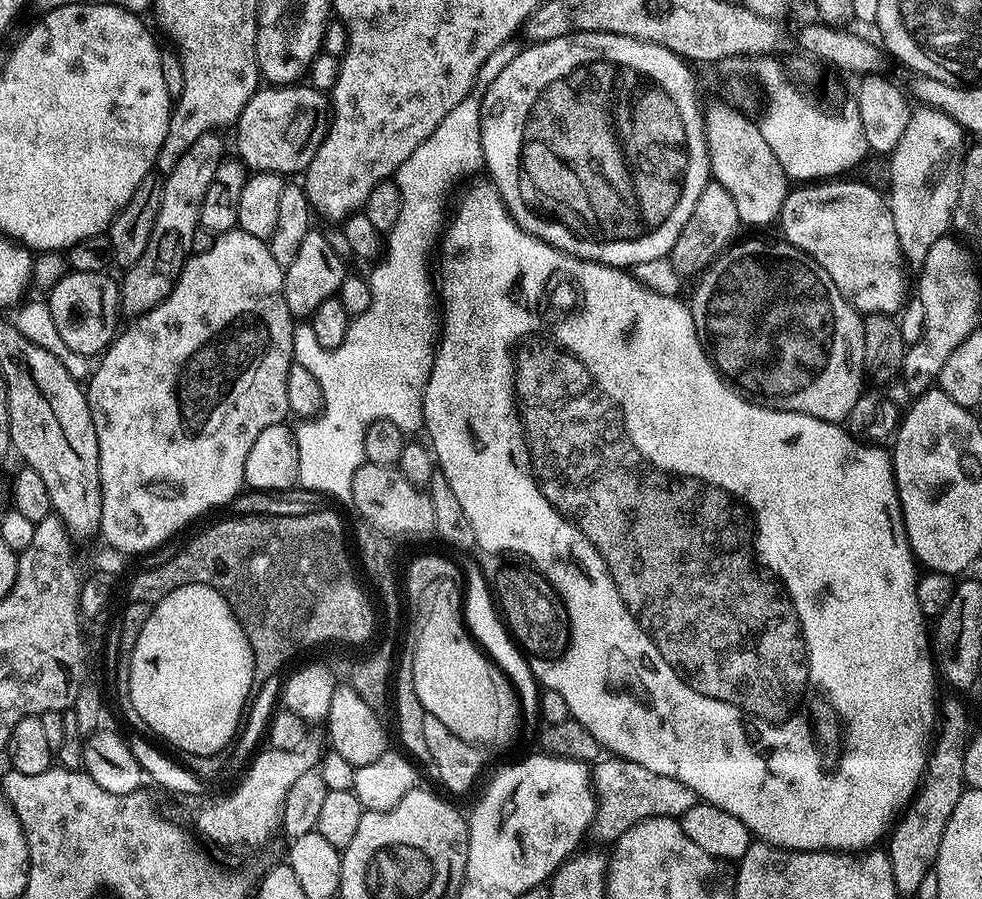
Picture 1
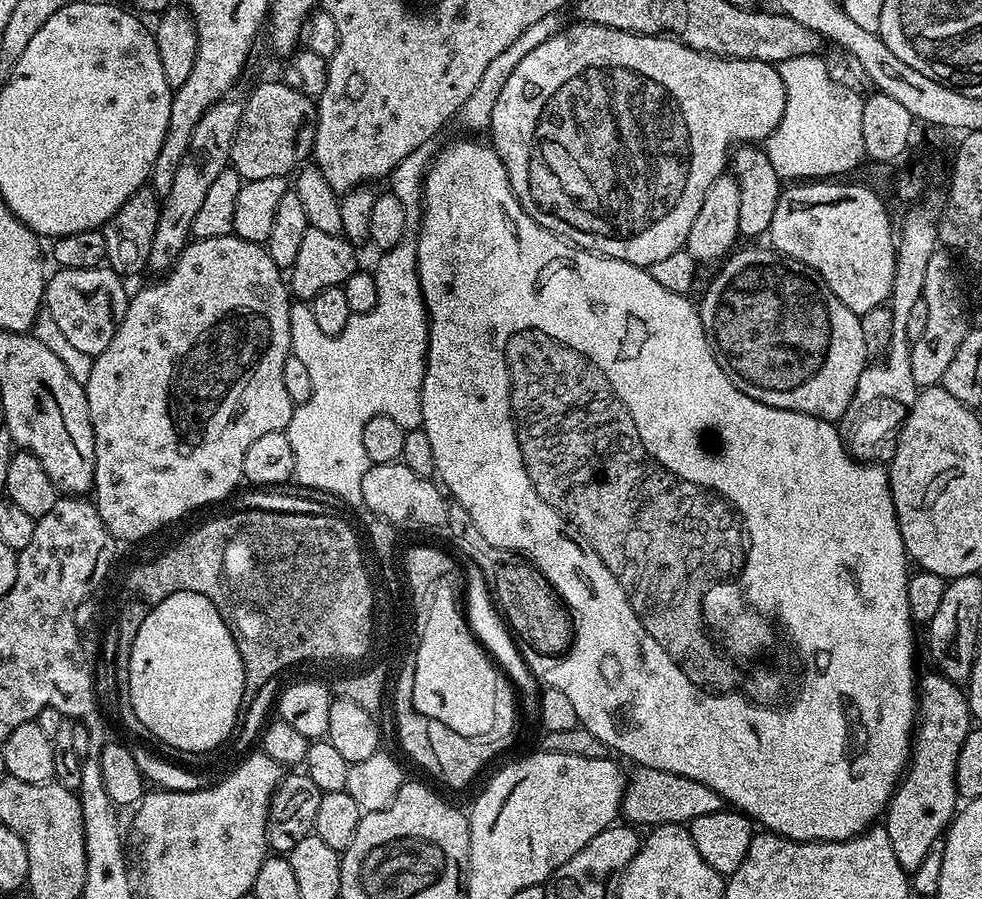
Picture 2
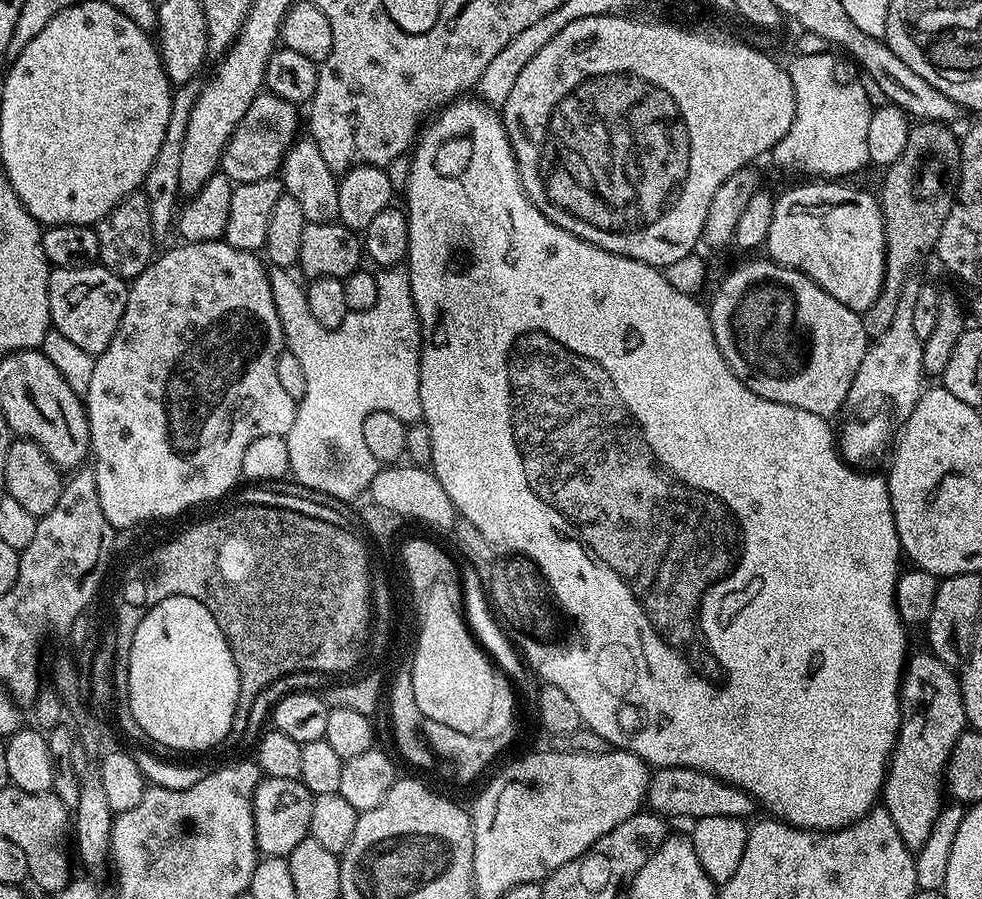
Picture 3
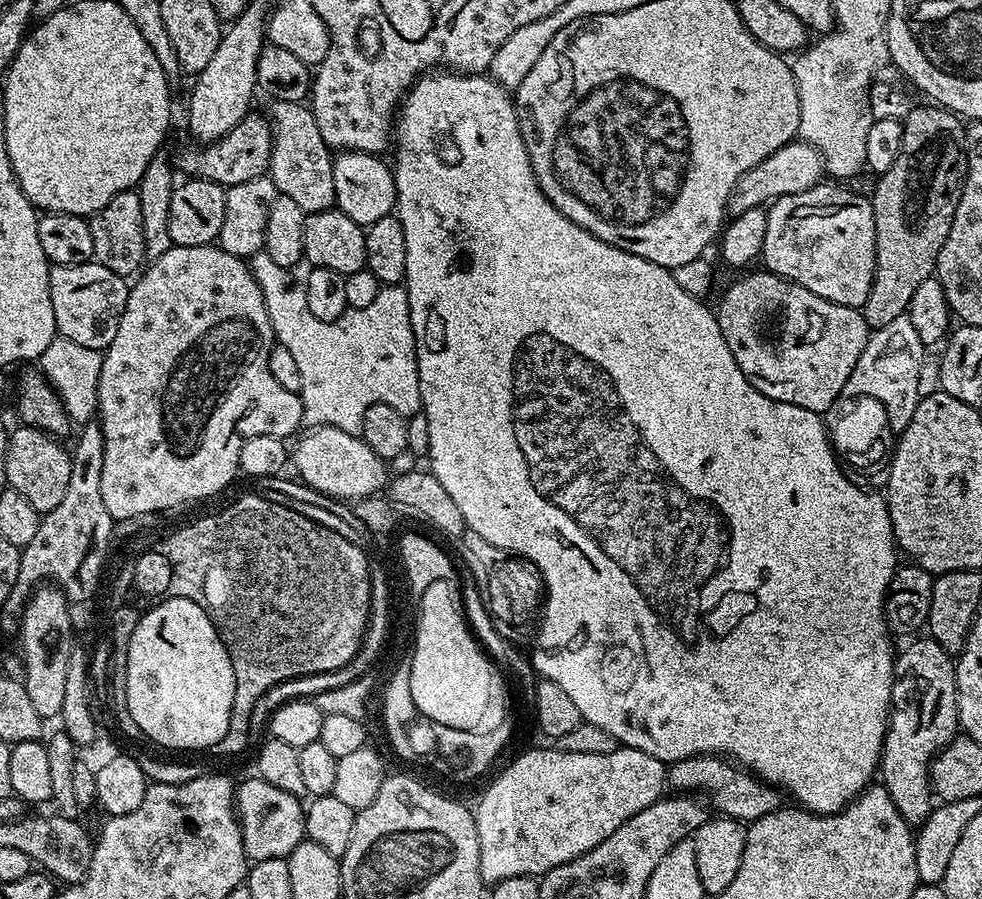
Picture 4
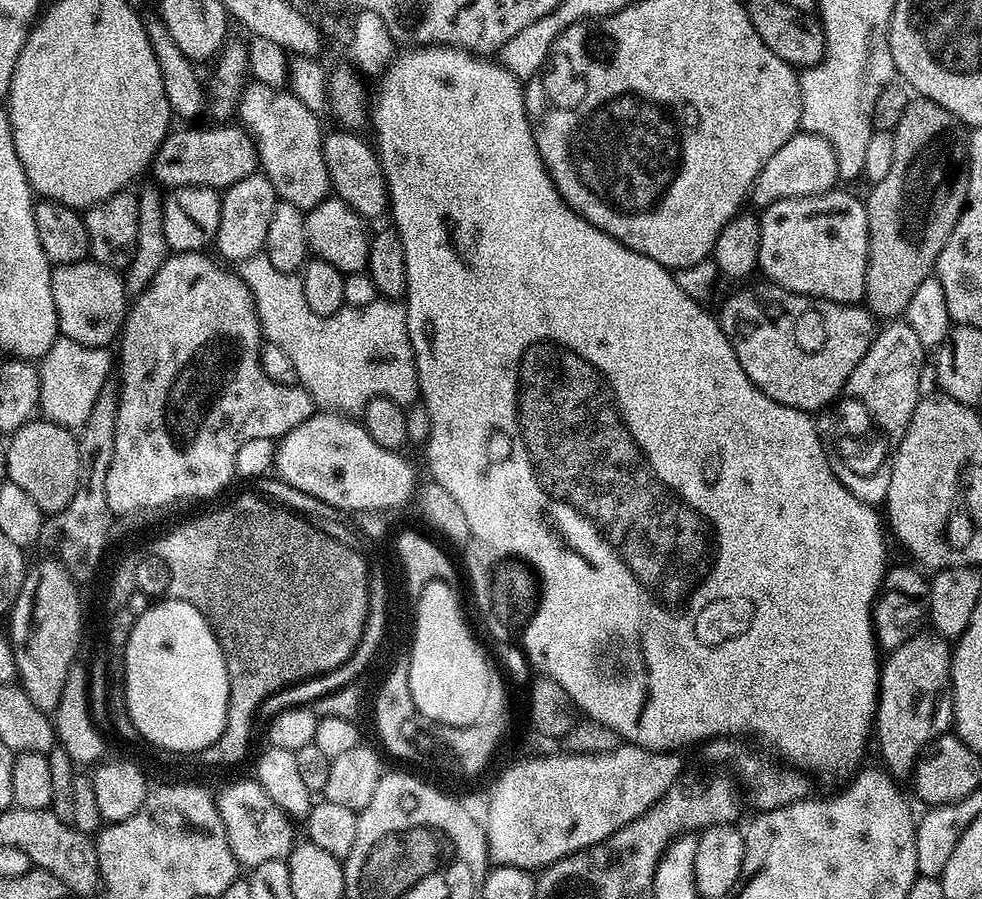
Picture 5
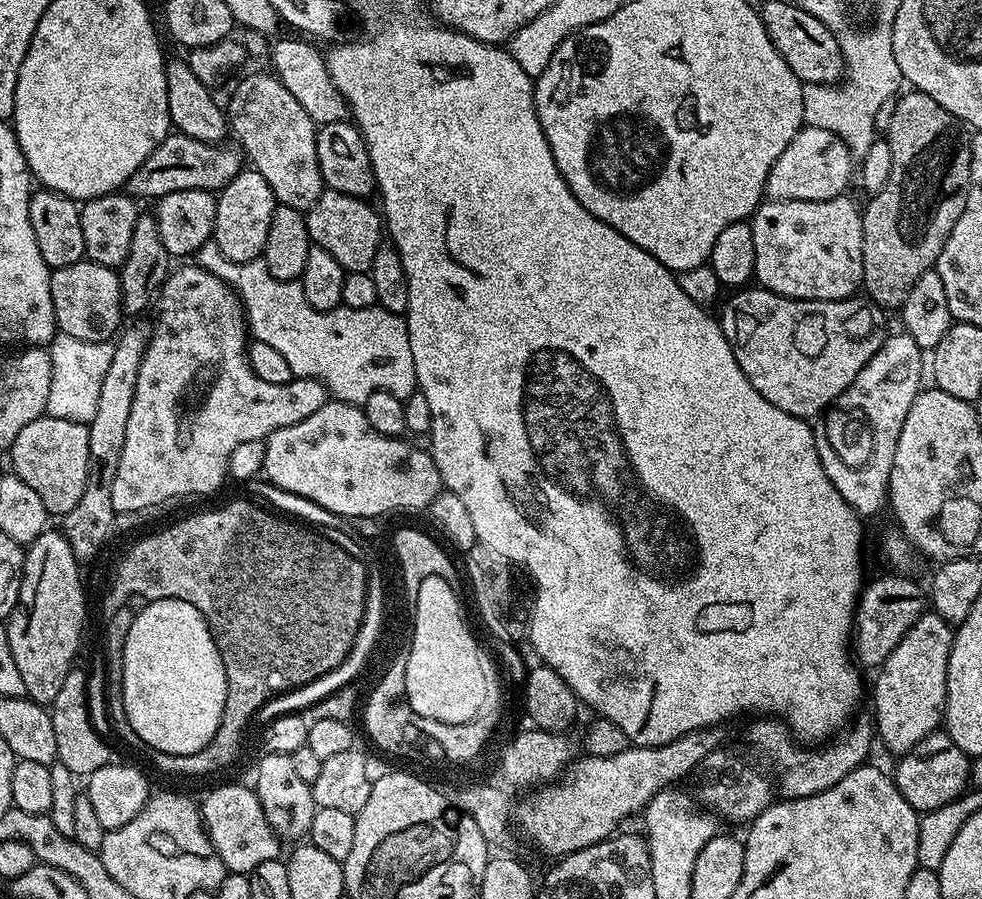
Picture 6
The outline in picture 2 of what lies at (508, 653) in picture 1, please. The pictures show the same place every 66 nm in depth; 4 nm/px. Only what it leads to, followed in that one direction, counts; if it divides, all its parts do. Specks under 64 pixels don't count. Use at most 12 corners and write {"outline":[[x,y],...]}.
{"outline":[[464,566],[468,626],[523,705],[540,693],[484,572]]}

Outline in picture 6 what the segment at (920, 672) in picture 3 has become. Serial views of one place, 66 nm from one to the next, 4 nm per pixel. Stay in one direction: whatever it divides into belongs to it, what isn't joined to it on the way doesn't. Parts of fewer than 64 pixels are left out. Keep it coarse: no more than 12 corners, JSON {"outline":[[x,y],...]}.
{"outline":[[928,610],[870,688],[895,754],[941,727],[953,625]]}

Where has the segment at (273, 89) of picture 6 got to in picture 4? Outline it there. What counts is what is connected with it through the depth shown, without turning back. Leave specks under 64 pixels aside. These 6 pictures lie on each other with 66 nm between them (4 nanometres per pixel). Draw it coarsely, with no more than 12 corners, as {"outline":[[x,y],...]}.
{"outline":[[273,101],[269,176],[305,215],[335,205],[311,107]]}

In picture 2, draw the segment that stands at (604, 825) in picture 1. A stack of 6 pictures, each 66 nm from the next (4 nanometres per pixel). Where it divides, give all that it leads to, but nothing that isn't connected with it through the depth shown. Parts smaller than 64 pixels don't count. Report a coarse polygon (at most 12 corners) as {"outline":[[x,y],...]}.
{"outline":[[637,767],[627,777],[629,825],[683,824],[726,802],[694,778]]}

